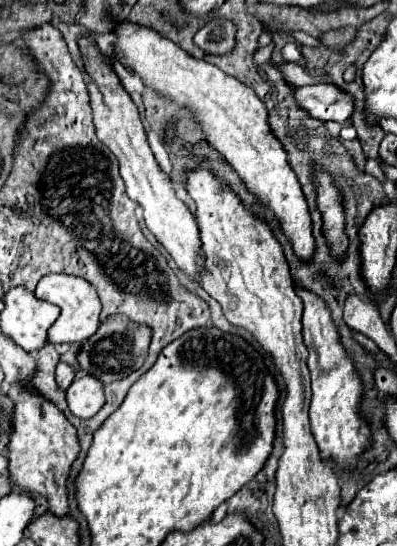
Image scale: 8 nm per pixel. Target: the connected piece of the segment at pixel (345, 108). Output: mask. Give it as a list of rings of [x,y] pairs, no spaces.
[[[331,83],[295,87],[293,97],[301,109],[305,109],[311,117],[317,117],[321,121],[345,123],[353,113],[353,97]]]

